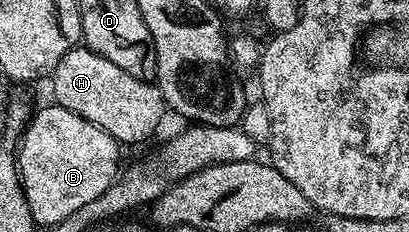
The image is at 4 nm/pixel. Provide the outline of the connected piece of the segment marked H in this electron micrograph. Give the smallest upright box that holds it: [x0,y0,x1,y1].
[48,46,168,146]

